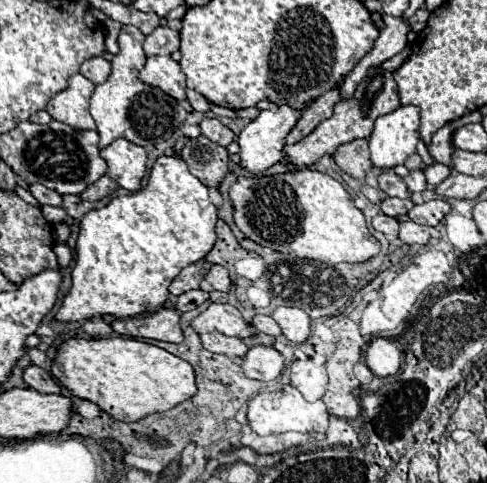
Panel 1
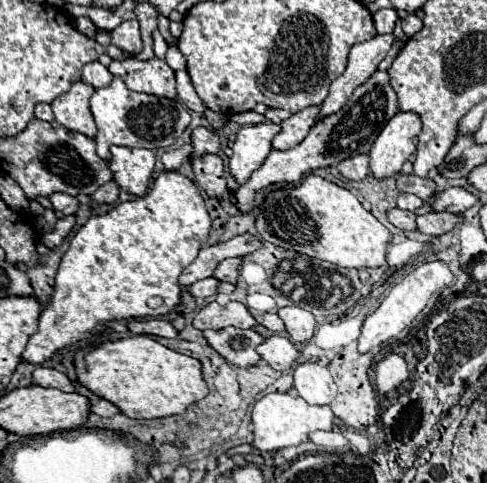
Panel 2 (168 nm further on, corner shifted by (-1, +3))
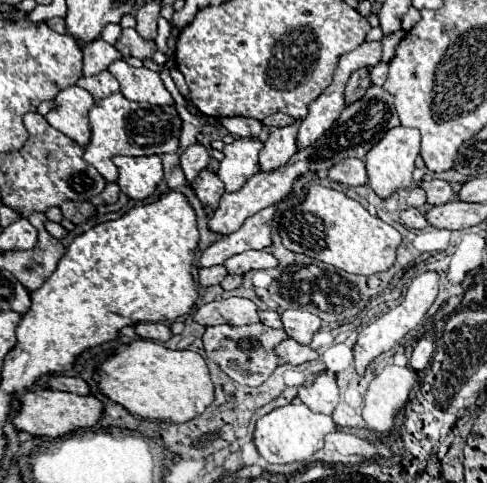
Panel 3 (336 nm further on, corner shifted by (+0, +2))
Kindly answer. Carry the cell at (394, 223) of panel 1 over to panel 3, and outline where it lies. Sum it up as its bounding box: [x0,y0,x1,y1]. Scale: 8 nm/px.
[401,208,429,230]

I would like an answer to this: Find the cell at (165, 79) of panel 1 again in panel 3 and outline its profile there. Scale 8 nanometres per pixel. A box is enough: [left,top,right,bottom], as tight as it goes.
[107,60,173,106]

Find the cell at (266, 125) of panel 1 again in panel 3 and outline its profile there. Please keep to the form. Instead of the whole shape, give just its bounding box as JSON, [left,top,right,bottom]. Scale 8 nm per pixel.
[217,138,263,192]

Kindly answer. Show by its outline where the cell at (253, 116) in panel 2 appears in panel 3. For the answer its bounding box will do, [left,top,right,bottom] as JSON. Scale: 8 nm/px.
[263,112,297,128]

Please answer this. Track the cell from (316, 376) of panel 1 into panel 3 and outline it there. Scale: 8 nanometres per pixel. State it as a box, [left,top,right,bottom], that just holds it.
[299,372,339,414]

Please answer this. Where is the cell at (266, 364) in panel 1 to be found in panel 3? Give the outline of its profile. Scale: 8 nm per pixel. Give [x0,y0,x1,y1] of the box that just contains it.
[275,338,319,366]

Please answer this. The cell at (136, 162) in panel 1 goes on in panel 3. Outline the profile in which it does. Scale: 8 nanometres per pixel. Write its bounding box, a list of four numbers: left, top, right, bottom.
[113,156,163,200]

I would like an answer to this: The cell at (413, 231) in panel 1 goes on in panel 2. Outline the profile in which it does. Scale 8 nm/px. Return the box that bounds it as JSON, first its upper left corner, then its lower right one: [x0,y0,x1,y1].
[416,213,460,235]

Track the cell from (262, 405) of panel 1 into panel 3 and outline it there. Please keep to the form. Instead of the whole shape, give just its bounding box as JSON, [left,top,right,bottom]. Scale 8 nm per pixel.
[255,400,337,464]

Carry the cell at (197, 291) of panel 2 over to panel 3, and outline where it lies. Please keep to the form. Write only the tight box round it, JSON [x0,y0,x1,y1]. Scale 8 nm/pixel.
[199,264,227,288]

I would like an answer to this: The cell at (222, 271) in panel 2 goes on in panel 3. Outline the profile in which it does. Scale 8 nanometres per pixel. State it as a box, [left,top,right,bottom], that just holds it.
[225,250,277,274]

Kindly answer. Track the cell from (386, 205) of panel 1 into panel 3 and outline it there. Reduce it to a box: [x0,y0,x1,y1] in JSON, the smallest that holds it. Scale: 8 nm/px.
[407,186,425,206]

